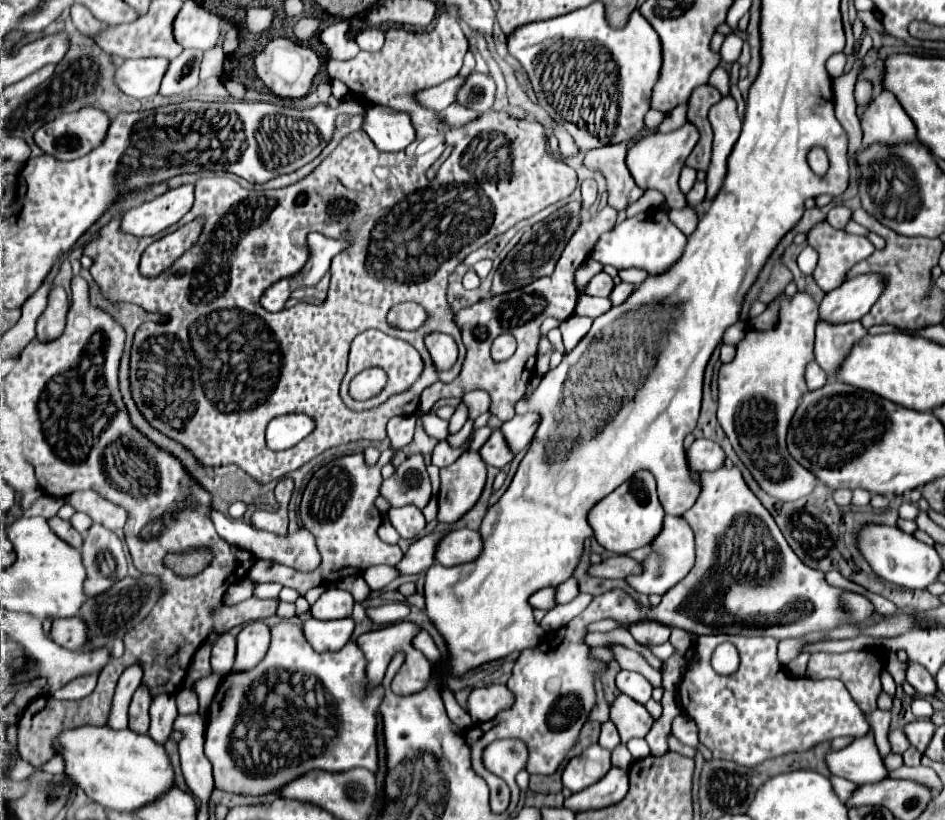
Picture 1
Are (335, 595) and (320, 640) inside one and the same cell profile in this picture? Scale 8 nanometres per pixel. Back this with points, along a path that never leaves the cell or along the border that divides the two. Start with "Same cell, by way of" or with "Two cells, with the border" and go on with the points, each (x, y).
Two cells, with the border (313, 618), (330, 621), (351, 617)

